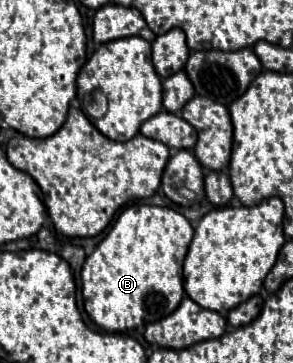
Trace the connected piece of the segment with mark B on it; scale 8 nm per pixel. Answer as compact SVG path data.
M129 205L121 211L97 249L85 259L81 281L87 315L105 331L129 331L171 315L183 299L183 259L193 239L189 221L155 205Z

